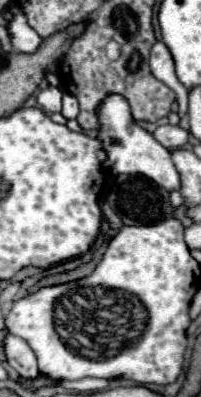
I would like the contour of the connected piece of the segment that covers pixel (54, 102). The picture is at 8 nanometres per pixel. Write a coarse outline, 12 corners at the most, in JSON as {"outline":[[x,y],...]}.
{"outline":[[61,89],[39,91],[37,101],[47,113],[61,109]]}

